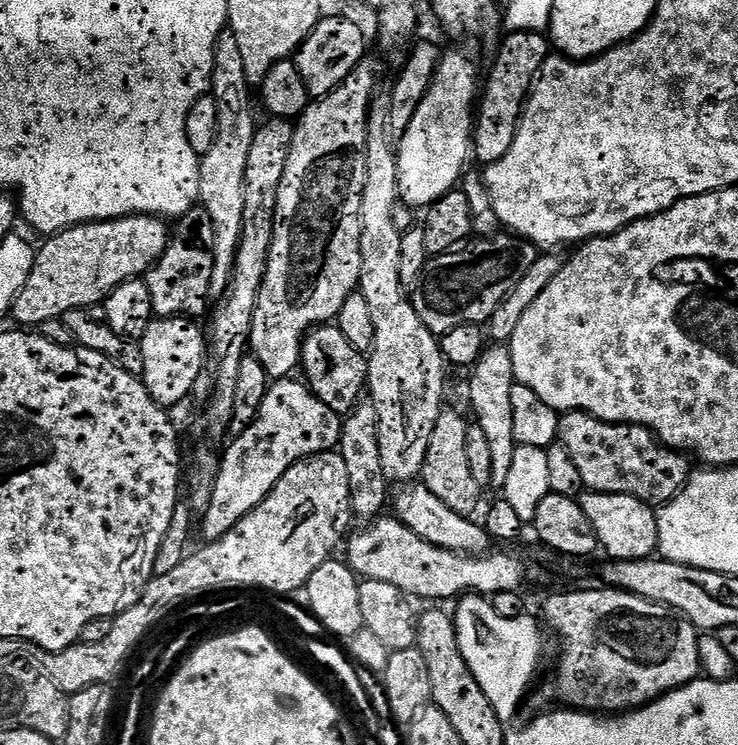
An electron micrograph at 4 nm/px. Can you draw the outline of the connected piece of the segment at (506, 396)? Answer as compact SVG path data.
M500 342L485 347L470 375L472 381L468 384L468 396L472 399L473 410L476 411L474 420L482 426L486 442L490 442L493 473L503 474L507 472L514 450L518 447L514 438L514 410L510 410L510 390L517 383L511 347Z

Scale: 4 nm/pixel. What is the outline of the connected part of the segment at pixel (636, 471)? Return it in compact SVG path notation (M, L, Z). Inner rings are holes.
M566 412L560 417L558 442L570 450L570 459L574 461L578 474L582 474L584 488L590 492L626 494L649 506L663 506L683 490L690 475L689 457L674 448L668 448L651 428L643 428L640 424L611 424L594 418L589 412Z

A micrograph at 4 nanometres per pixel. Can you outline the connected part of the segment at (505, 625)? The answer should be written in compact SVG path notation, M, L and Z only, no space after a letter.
M465 594L457 604L460 605L454 608L454 619L458 646L470 666L470 674L474 674L478 686L482 686L482 694L490 698L490 706L494 706L496 712L518 711L540 668L540 655L544 652L541 625L536 625L528 614L513 620L502 618L502 614L494 610L491 599L480 594Z

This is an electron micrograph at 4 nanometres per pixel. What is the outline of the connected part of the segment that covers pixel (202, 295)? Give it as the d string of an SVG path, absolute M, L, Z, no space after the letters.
M197 206L191 208L185 216L179 217L175 224L175 235L169 239L166 250L146 273L152 310L157 317L200 318L204 311L205 313L209 311L208 300L210 301L212 296L212 275L216 265L216 259L212 253L214 222L204 207Z

